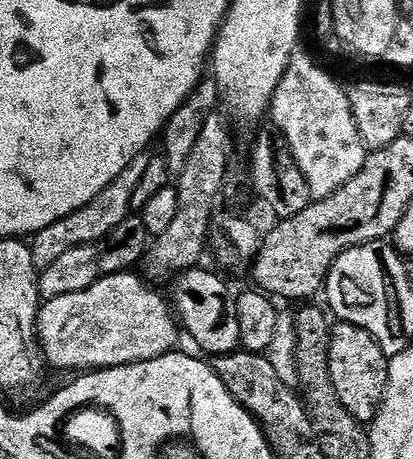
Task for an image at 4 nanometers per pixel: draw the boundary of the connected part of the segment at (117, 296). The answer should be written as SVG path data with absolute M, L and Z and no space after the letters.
M131 271L108 273L100 276L93 287L85 287L85 291L43 301L37 336L46 364L48 361L55 369L94 371L157 359L172 352L176 348L176 314L168 298L166 301L161 294L154 293L142 276L135 275Z

